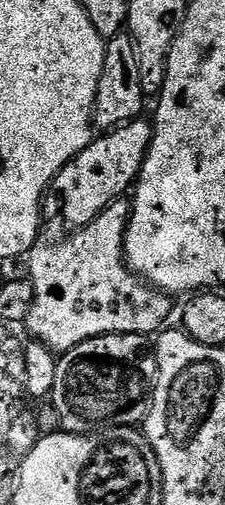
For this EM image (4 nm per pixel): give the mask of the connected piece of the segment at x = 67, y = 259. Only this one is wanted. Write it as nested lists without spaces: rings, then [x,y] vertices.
[[[123,198],[121,200],[114,200],[96,219],[92,222],[88,222],[84,227],[71,231],[70,237],[67,240],[62,240],[59,244],[45,244],[45,242],[39,243],[37,246],[30,249],[28,253],[28,261],[30,260],[30,273],[28,273],[28,279],[34,286],[34,301],[30,304],[27,318],[24,323],[24,328],[31,332],[33,339],[50,349],[55,354],[61,354],[63,352],[70,352],[76,346],[80,346],[84,342],[88,342],[92,338],[97,336],[115,336],[116,334],[136,334],[137,336],[149,337],[150,332],[158,334],[163,331],[166,319],[170,316],[170,300],[171,297],[167,293],[159,292],[157,288],[152,284],[147,284],[145,280],[140,276],[135,276],[130,271],[126,263],[126,253],[124,251],[126,247],[126,227],[130,221],[130,209],[132,207],[129,199]]]

